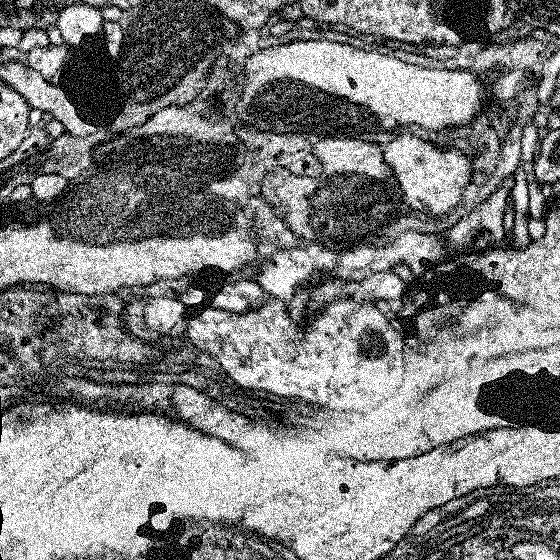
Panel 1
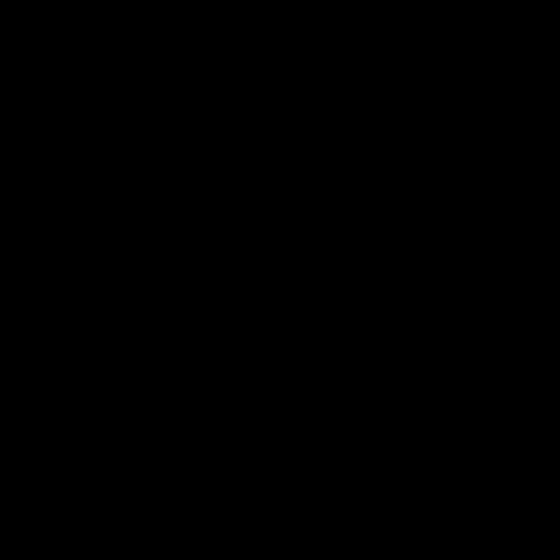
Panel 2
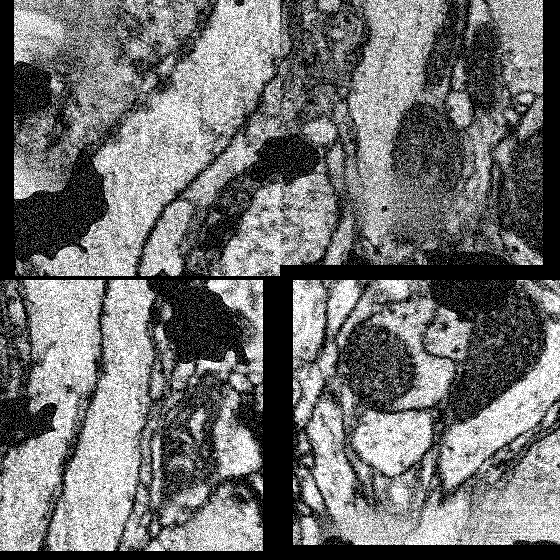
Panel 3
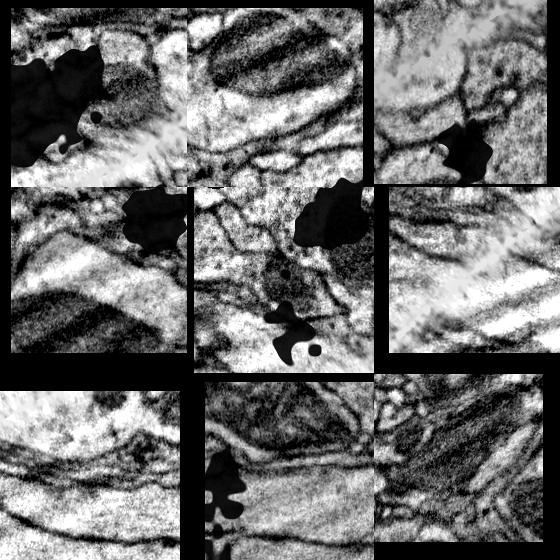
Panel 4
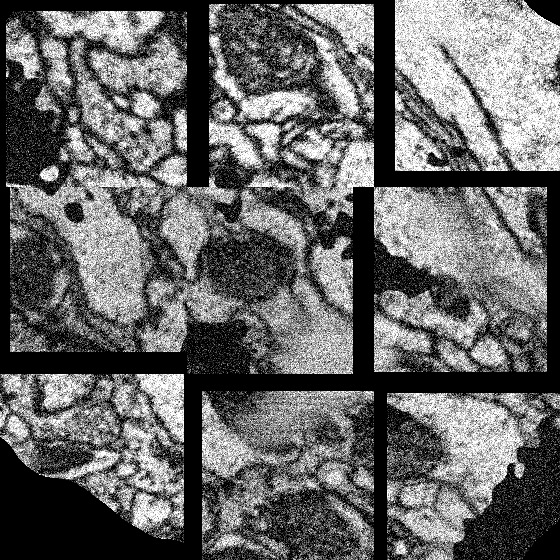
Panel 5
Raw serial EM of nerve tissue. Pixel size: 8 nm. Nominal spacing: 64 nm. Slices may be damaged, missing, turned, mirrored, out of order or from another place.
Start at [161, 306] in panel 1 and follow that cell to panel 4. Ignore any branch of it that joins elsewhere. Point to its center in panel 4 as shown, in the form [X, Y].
[247, 181]

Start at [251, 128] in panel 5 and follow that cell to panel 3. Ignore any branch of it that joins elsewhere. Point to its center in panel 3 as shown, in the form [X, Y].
[310, 378]

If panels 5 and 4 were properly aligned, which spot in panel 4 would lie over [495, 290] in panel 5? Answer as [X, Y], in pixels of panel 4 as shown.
[483, 216]

